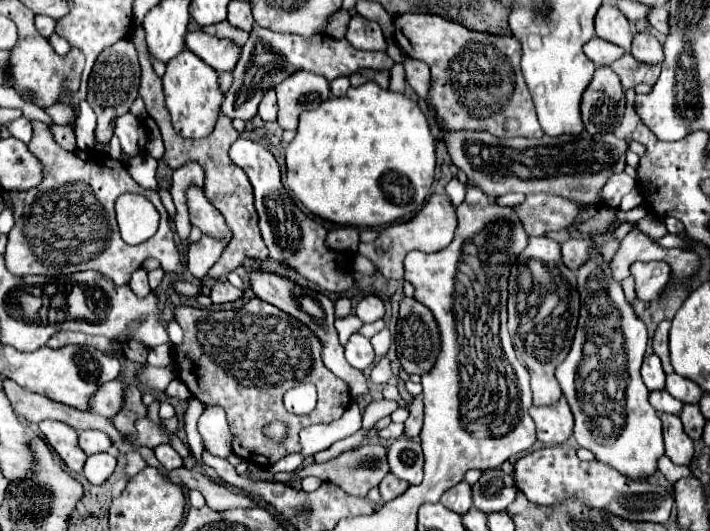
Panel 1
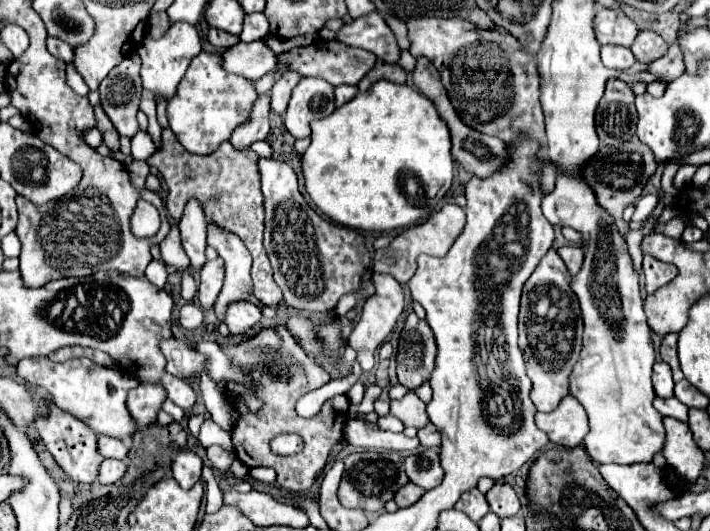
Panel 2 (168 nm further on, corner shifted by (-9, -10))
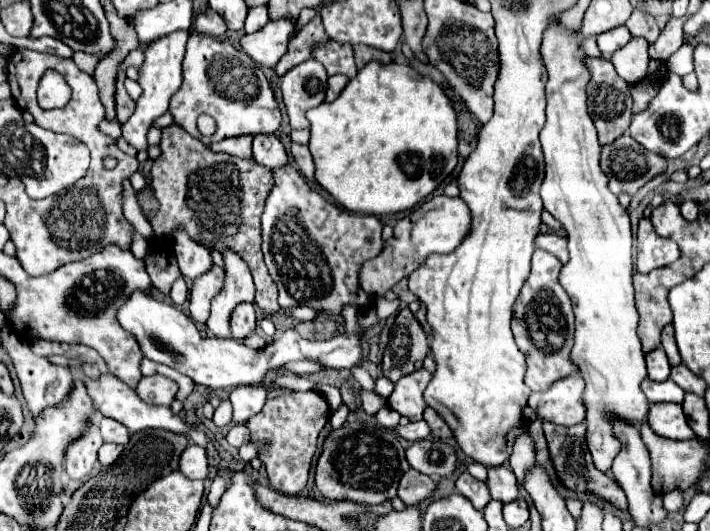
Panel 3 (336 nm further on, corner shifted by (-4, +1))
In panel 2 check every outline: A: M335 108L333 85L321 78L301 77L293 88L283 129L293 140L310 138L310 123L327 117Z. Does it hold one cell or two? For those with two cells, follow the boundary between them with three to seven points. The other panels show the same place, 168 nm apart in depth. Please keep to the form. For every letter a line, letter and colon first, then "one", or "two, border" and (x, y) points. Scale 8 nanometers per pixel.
A: one

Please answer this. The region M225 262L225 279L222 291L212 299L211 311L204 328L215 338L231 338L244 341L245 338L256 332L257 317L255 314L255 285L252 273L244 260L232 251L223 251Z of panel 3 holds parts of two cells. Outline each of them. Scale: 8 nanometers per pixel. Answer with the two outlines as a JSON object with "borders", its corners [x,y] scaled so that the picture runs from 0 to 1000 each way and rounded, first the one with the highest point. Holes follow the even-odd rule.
{"borders":[[[[314,473],[317,493],[317,525],[313,548],[299,563],[297,586],[287,618],[303,637],[325,637],[324,601],[330,582],[342,571],[359,571],[359,537],[355,514],[344,490],[327,473]]],[[[342,571],[328,584],[324,601],[327,638],[344,642],[361,625],[362,597],[358,584],[358,571]]]]}

